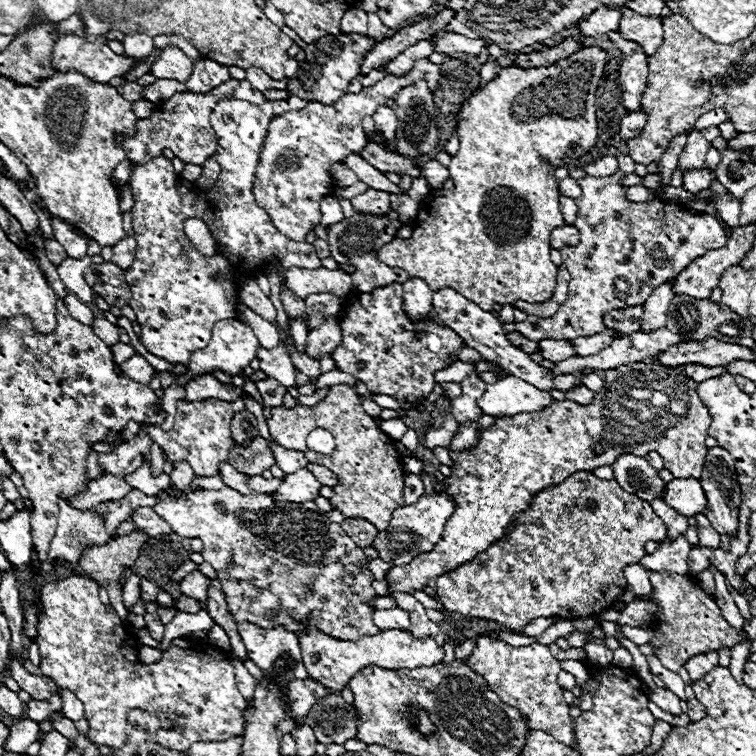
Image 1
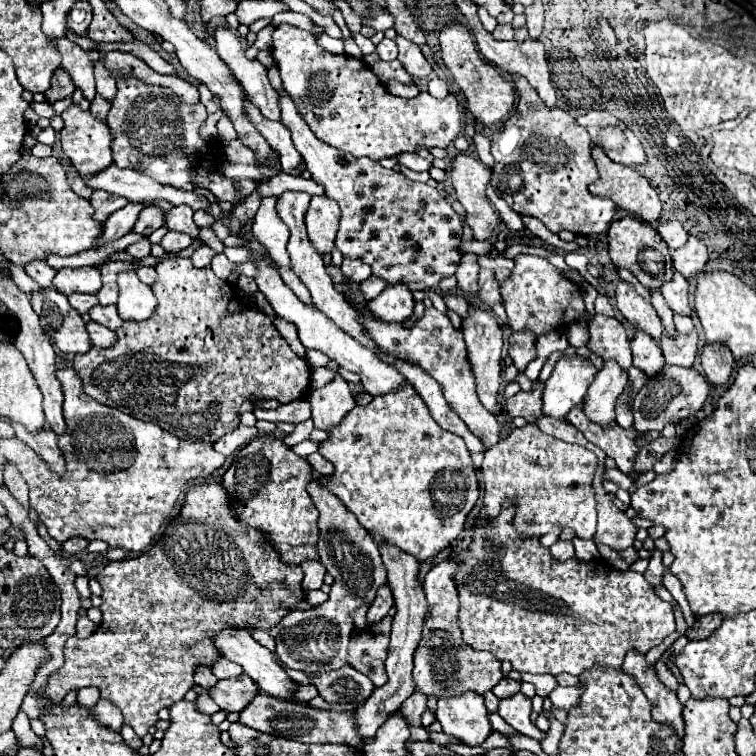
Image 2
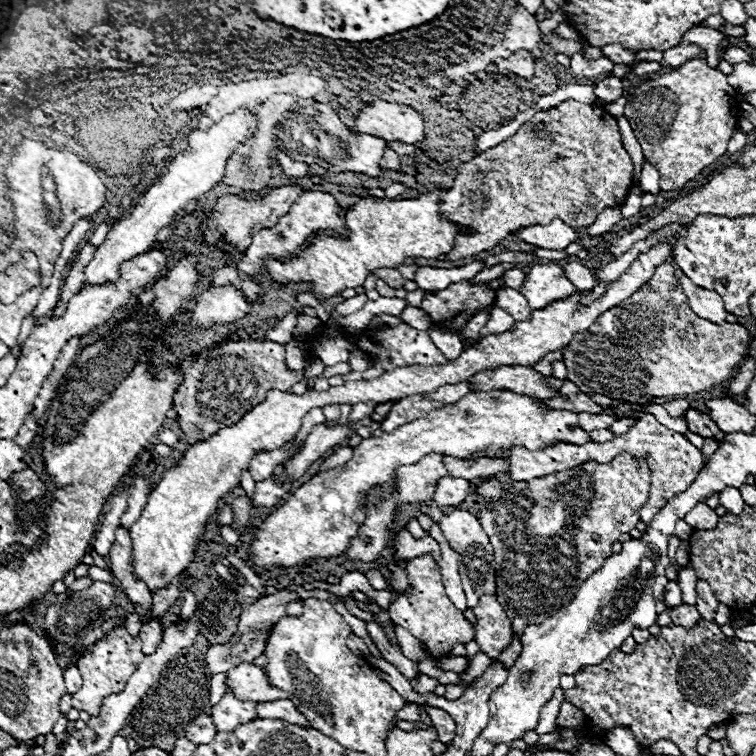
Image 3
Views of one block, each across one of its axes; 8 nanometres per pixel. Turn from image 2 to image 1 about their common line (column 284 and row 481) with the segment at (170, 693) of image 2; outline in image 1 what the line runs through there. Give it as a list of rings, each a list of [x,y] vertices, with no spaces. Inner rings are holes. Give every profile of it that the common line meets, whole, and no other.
[[[576,472],[574,476],[570,476],[570,480],[564,480],[562,484],[554,486],[554,488],[546,488],[546,492],[540,492],[536,498],[534,498],[534,504],[530,506],[530,510],[522,512],[506,530],[506,534],[496,540],[490,548],[486,548],[484,552],[480,552],[474,560],[462,564],[460,568],[452,570],[452,572],[446,572],[442,576],[438,576],[436,580],[436,592],[438,592],[438,598],[440,598],[440,604],[444,604],[446,610],[452,610],[452,612],[458,612],[462,616],[468,616],[468,618],[484,618],[484,620],[494,620],[498,624],[504,624],[508,630],[512,632],[520,632],[520,628],[524,628],[526,622],[534,620],[534,618],[564,618],[564,620],[574,620],[574,618],[586,618],[586,616],[596,616],[600,614],[602,610],[610,610],[612,608],[612,602],[618,600],[624,590],[626,590],[626,576],[624,576],[624,568],[630,566],[630,564],[638,564],[640,558],[646,556],[646,542],[662,542],[666,538],[666,526],[664,522],[654,514],[652,506],[646,504],[644,500],[638,500],[634,494],[628,494],[624,492],[616,480],[600,480],[596,478],[592,472]]]

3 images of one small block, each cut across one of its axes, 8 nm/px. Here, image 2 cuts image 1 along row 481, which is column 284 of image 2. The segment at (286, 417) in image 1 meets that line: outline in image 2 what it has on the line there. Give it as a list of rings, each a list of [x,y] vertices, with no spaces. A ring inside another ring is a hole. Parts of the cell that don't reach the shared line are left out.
[[[172,258],[172,260],[164,260],[160,264],[156,264],[156,272],[158,272],[158,278],[156,282],[152,284],[152,292],[158,300],[158,306],[156,306],[156,312],[144,320],[144,322],[124,322],[118,330],[118,342],[112,346],[112,348],[90,348],[88,354],[76,354],[74,358],[74,370],[78,372],[78,376],[82,378],[82,390],[94,398],[96,402],[104,404],[104,406],[110,406],[110,408],[116,408],[120,412],[126,412],[138,420],[148,420],[148,422],[156,422],[158,426],[162,426],[164,430],[168,430],[170,434],[176,434],[178,438],[182,440],[206,440],[206,442],[216,442],[216,438],[224,436],[226,432],[232,432],[238,424],[240,424],[240,414],[242,412],[254,412],[256,408],[256,400],[254,398],[260,398],[260,400],[270,400],[270,398],[276,398],[278,402],[282,404],[288,404],[292,400],[300,400],[306,396],[306,388],[310,390],[310,368],[308,368],[308,362],[304,358],[300,358],[298,354],[292,352],[292,348],[288,346],[288,342],[278,334],[278,330],[272,326],[272,320],[258,308],[246,304],[246,306],[240,306],[240,310],[236,312],[230,312],[228,310],[228,304],[236,298],[234,294],[238,294],[238,288],[230,282],[224,282],[220,280],[212,268],[194,268],[190,258]]]

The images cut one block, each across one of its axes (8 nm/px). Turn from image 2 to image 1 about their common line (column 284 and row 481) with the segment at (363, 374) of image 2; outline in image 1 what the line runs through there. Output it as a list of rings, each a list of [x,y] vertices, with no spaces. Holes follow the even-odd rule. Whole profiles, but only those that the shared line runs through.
[[[300,468],[294,474],[288,474],[282,488],[274,496],[282,496],[282,500],[294,500],[294,502],[310,502],[316,500],[320,494],[320,482],[308,468]]]

